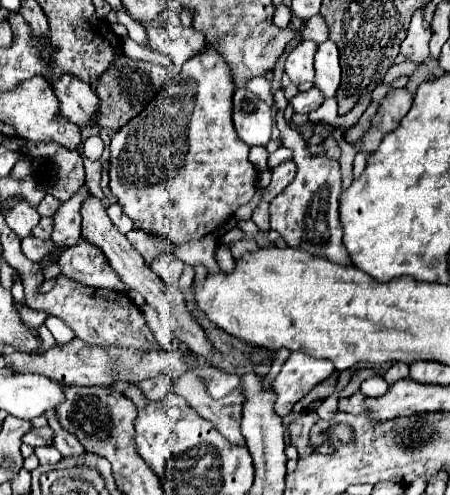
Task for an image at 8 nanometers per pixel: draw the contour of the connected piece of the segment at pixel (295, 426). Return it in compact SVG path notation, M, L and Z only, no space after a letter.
M303 411L297 415L297 419L293 423L289 423L287 427L287 433L289 433L289 439L291 439L291 445L297 447L299 455L305 455L309 449L309 429L311 425L317 421L317 413L315 411Z

